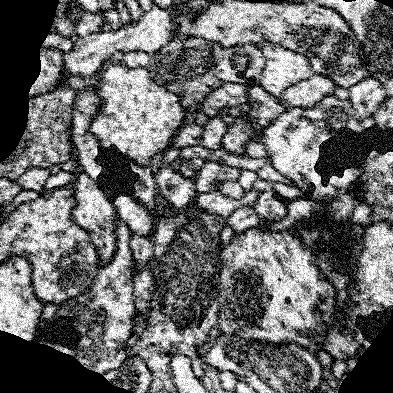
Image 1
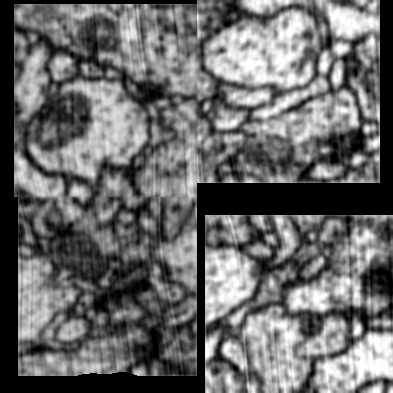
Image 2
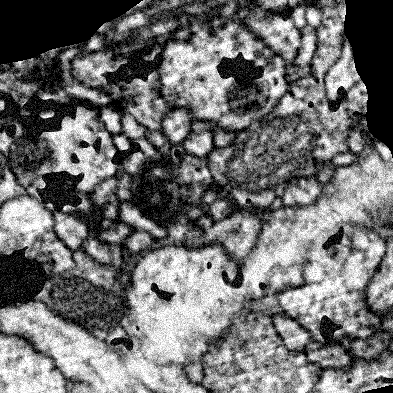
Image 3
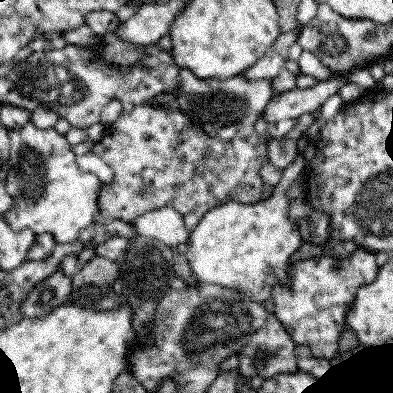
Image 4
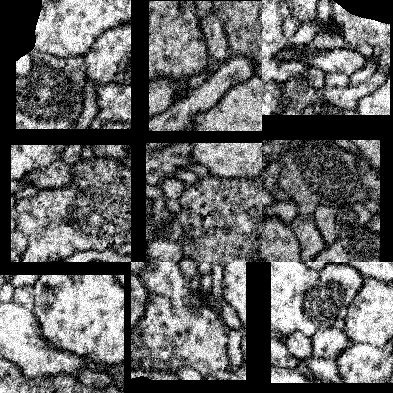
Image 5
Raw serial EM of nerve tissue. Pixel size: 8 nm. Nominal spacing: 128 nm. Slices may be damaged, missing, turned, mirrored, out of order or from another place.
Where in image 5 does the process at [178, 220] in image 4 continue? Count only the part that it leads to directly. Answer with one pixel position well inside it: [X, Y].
[274, 242]

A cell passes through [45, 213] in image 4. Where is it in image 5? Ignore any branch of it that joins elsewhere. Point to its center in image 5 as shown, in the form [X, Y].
[290, 295]

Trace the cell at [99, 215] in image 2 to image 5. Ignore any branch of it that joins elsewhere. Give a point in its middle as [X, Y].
[287, 210]

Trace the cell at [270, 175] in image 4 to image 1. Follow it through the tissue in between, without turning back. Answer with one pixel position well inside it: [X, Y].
[177, 192]

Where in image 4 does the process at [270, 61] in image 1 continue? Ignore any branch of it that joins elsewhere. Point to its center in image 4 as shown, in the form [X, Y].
[8, 248]

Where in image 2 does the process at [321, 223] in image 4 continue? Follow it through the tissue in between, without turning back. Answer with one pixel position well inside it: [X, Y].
[313, 269]

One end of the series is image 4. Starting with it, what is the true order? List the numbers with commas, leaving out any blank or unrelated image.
4, 2, 5, 3, 1

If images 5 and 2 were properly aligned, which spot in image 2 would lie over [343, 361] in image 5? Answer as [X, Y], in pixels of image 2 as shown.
[43, 61]

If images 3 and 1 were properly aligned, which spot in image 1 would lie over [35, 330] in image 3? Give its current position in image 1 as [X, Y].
[192, 9]

